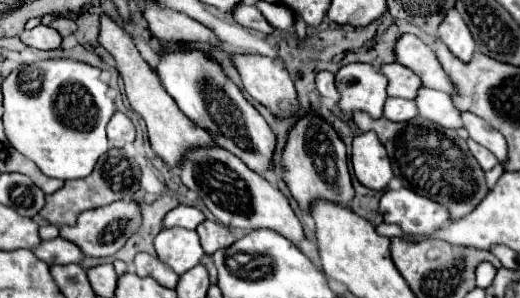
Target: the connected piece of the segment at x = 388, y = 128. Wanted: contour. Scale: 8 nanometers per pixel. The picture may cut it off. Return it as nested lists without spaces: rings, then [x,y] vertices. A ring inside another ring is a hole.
[[[364,111],[354,113],[354,123],[360,131],[374,131],[378,135],[388,151],[394,175],[402,179],[406,189],[412,189],[446,205],[452,219],[468,215],[486,197],[488,189],[484,183],[484,171],[468,151],[466,141],[462,137],[456,137],[456,131],[438,127],[436,123],[430,123],[422,117],[394,123],[386,117],[372,119]]]

